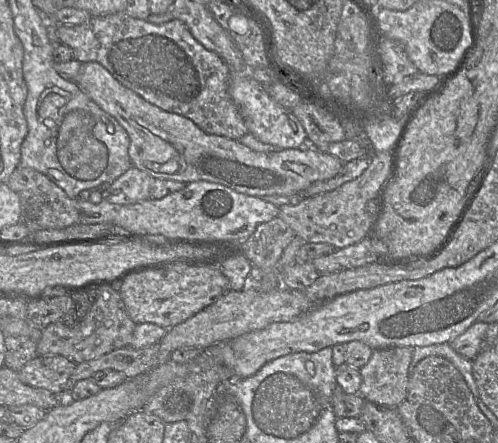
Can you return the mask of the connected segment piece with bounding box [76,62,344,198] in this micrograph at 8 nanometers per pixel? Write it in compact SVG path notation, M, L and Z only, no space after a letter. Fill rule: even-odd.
M97 62L83 63L76 84L103 111L114 117L126 130L130 138L128 154L132 165L152 178L174 180L182 183L208 181L221 184L238 193L263 198L271 195L298 196L312 183L335 177L344 165L339 158L321 152L317 148L282 149L271 152L257 152L226 137L207 134L190 119L164 111L147 102L132 90L120 84Z

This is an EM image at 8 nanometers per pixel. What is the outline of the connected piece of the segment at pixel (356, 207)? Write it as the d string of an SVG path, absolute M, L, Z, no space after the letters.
M375 152L370 157L367 169L356 179L333 191L303 198L295 205L279 207L278 217L282 219L303 242L327 243L336 249L353 245L367 237L371 216L366 211L366 203L375 199L384 182L390 166L387 152Z

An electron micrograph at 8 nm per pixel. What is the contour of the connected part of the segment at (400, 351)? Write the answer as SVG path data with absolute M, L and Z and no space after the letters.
M391 347L374 350L368 363L360 370L359 394L366 401L397 408L405 399L408 371L415 347Z

